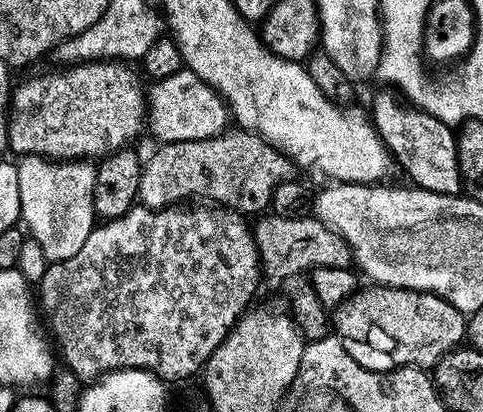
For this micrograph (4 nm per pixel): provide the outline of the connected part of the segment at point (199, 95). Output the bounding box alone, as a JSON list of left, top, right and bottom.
[148,71,228,145]

